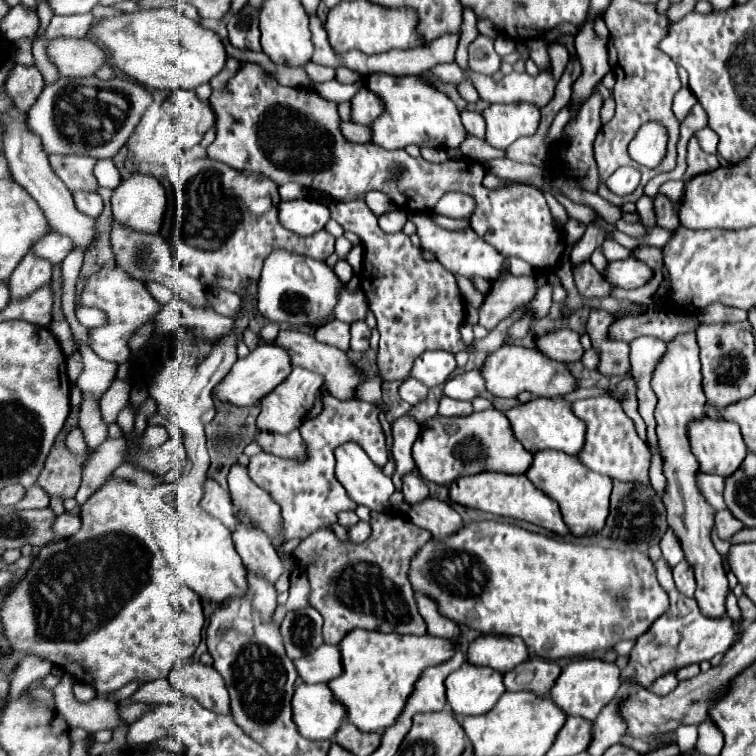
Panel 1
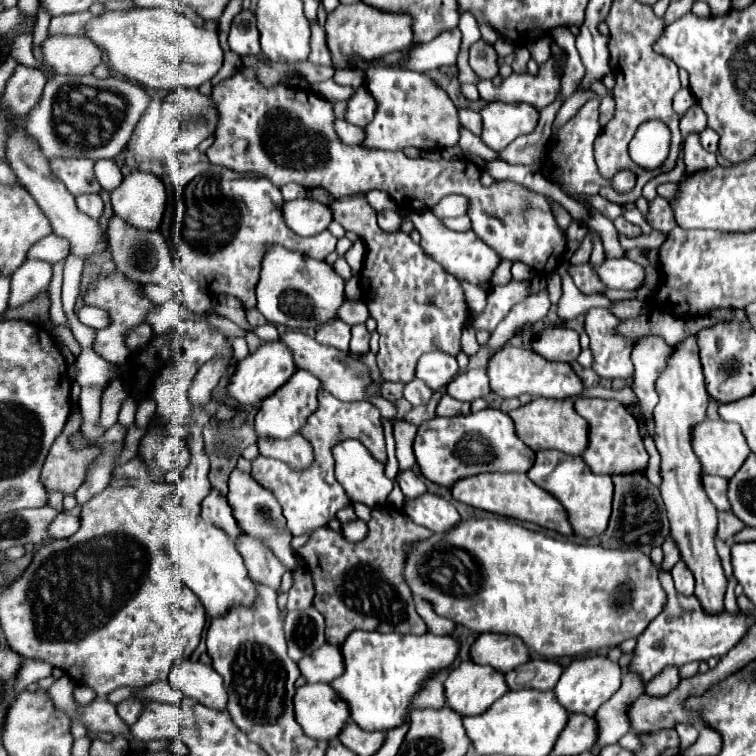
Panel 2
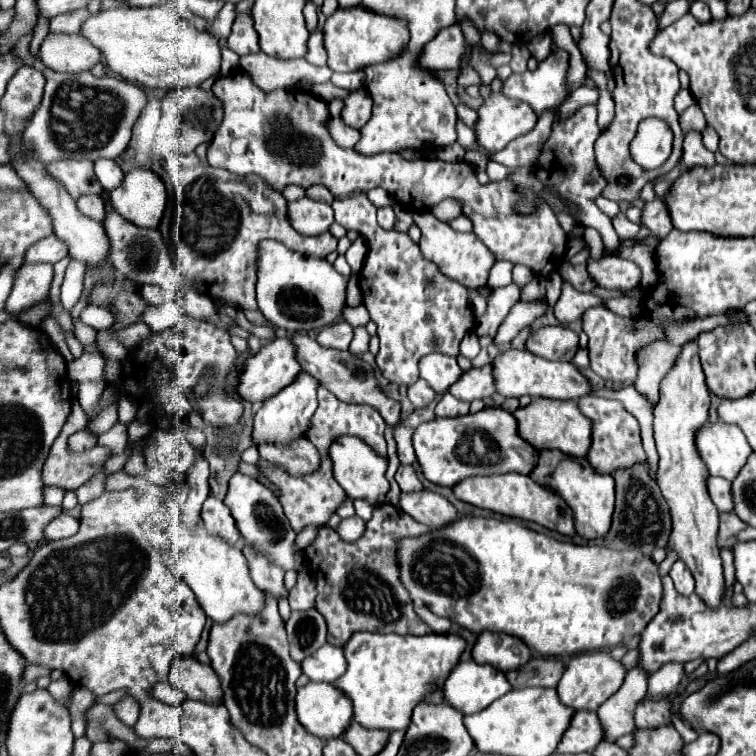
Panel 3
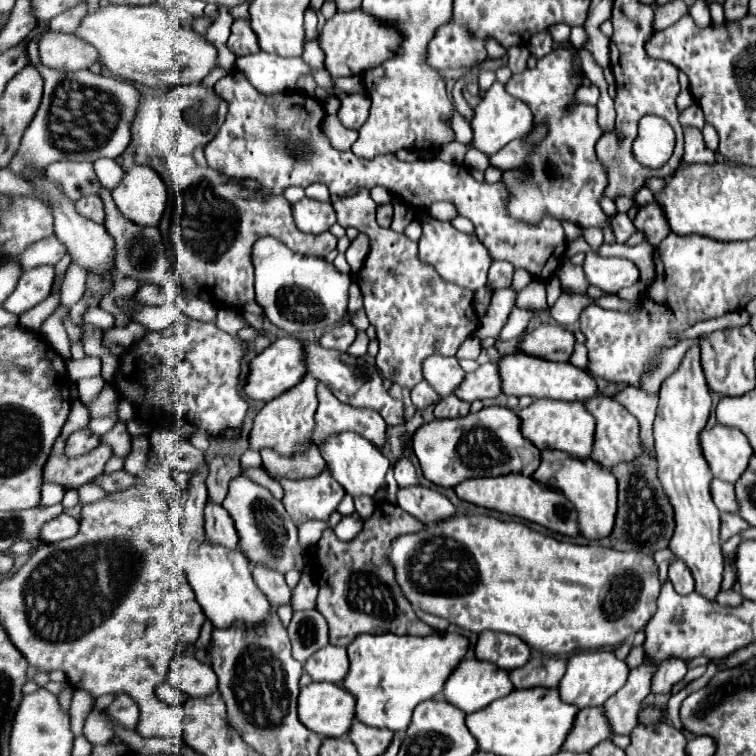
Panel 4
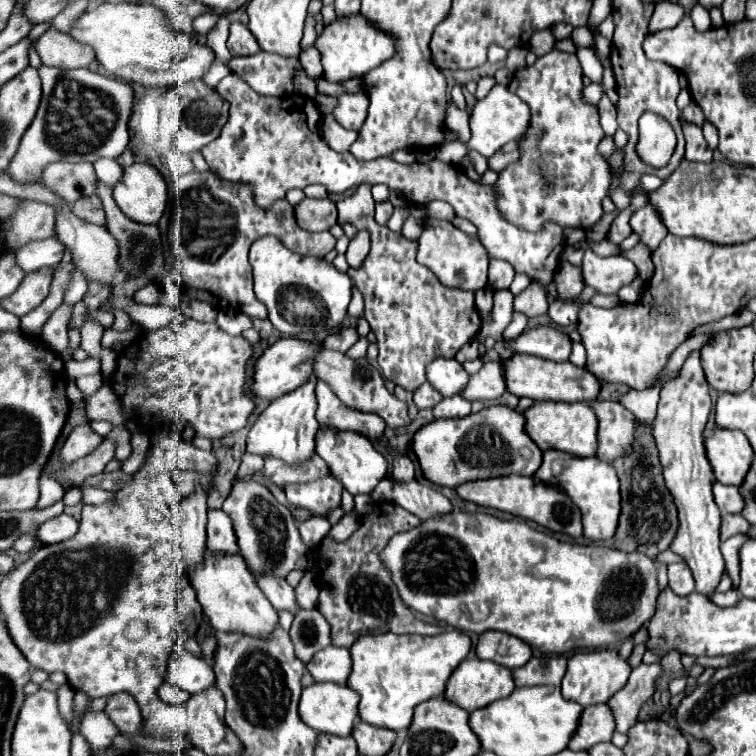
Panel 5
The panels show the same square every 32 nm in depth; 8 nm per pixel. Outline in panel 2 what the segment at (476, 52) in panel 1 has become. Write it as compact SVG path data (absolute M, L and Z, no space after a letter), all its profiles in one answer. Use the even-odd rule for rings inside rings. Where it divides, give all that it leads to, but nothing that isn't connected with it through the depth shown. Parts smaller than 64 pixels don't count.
M482 38L470 46L470 66L478 76L494 78L498 74L498 54Z

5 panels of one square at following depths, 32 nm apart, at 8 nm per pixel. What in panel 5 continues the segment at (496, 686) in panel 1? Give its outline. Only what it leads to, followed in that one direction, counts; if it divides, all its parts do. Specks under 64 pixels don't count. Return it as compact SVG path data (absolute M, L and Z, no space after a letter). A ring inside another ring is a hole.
M472 656L456 668L452 680L448 680L444 698L452 700L452 704L460 704L466 712L474 712L494 700L506 698L514 688L508 668Z

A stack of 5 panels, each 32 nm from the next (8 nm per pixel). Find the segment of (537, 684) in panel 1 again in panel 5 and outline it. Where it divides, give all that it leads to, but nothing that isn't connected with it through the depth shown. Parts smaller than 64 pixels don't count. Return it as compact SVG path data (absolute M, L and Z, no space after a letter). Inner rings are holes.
M534 656L522 668L512 670L516 686L560 686L566 672L566 658L562 656Z

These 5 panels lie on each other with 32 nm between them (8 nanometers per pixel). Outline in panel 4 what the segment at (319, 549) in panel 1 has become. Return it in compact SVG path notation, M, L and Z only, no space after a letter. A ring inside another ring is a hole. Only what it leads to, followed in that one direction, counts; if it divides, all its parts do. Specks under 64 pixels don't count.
M378 502L372 518L364 522L364 530L352 540L342 542L336 538L332 528L326 528L320 540L310 548L312 562L322 566L322 574L318 580L318 602L316 610L326 618L330 626L330 642L334 646L348 646L356 634L416 634L426 636L434 634L434 628L428 628L408 604L404 592L396 584L396 572L392 572L392 564L388 560L388 548L396 536L412 534L424 530L414 516L404 512L400 506L390 502Z

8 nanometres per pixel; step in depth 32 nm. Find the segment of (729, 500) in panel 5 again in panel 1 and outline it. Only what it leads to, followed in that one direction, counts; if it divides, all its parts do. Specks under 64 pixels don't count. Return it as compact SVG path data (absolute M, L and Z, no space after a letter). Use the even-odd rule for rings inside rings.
M696 472L696 484L702 492L702 496L708 500L708 504L714 510L724 510L724 498L722 498L722 490L724 490L724 478L716 476L716 474L704 474L704 472Z

